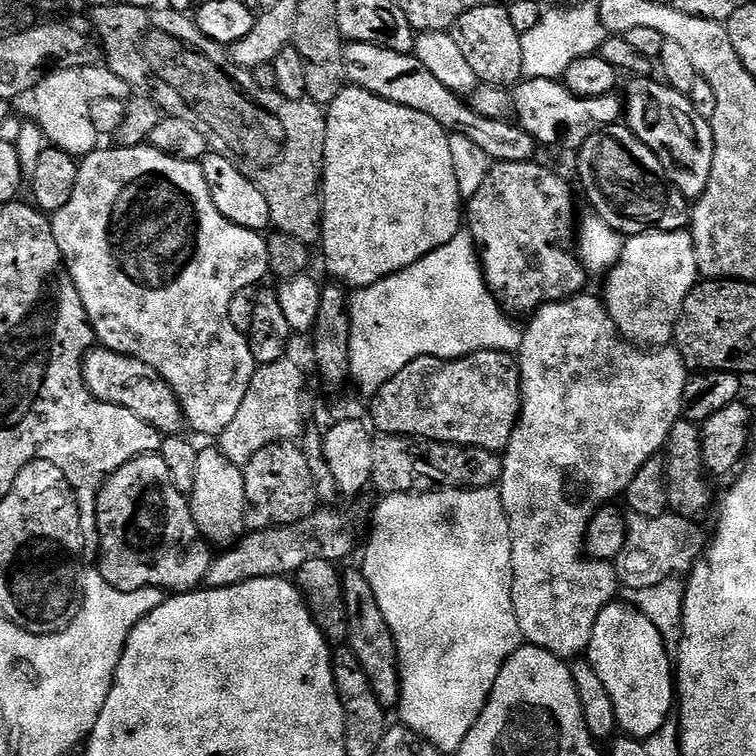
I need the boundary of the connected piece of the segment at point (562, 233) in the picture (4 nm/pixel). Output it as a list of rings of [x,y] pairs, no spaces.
[[[493,163],[486,182],[482,182],[478,194],[471,196],[466,204],[466,220],[472,223],[470,231],[480,253],[484,281],[500,307],[512,314],[531,314],[543,304],[581,295],[585,291],[584,283],[590,279],[578,255],[578,215],[572,188],[558,173],[536,163]]]

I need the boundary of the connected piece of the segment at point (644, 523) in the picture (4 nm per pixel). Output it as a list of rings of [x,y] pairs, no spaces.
[[[635,514],[627,517],[628,533],[626,544],[617,554],[614,567],[616,579],[624,584],[633,593],[638,590],[646,590],[650,586],[658,586],[671,576],[680,576],[691,572],[701,552],[706,547],[706,536],[699,528],[695,519],[665,514],[663,516],[638,516]]]

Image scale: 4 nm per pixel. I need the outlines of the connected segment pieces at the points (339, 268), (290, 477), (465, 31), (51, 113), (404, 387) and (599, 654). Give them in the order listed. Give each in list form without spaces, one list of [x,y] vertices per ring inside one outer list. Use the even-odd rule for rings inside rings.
[[[349,86],[334,98],[332,104],[327,105],[326,115],[326,150],[324,151],[324,179],[322,181],[322,203],[324,214],[322,217],[322,249],[324,248],[324,264],[333,281],[339,282],[349,290],[369,288],[426,258],[434,250],[446,246],[450,238],[454,238],[462,230],[462,197],[458,190],[458,178],[454,175],[454,161],[450,155],[449,133],[434,122],[426,114],[418,110],[410,110],[406,106],[398,106],[394,102],[386,102],[386,98],[378,98],[366,90]]]
[[[285,442],[271,444],[250,462],[243,465],[246,482],[246,522],[253,532],[264,528],[281,528],[294,522],[302,522],[309,514],[317,511],[318,501],[314,490],[314,477],[310,475],[310,466],[306,463],[304,449],[299,443]]]
[[[490,2],[486,6],[466,10],[466,14],[456,19],[450,31],[458,42],[458,50],[462,50],[466,62],[470,62],[470,70],[474,70],[480,84],[508,88],[520,83],[524,76],[522,42],[520,41],[522,33],[514,30],[507,7],[499,8],[496,2]]]
[[[61,68],[49,71],[43,82],[34,89],[36,96],[36,115],[34,120],[45,132],[49,145],[60,148],[66,154],[83,158],[97,151],[102,137],[94,128],[90,116],[92,100],[86,90],[86,82],[82,82],[82,74],[75,68]]]
[[[472,352],[457,360],[423,356],[398,370],[371,400],[370,424],[377,433],[437,440],[443,444],[465,444],[503,453],[520,420],[520,362],[511,352]]]
[[[635,603],[607,604],[594,622],[594,634],[590,634],[590,646],[586,658],[594,666],[594,674],[602,678],[602,686],[610,693],[610,702],[614,702],[616,722],[621,733],[635,736],[645,741],[654,735],[670,719],[674,712],[674,660],[670,650],[664,644],[662,634],[646,614],[636,609]]]

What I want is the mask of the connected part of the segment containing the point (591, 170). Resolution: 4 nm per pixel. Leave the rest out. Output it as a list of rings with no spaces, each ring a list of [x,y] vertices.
[[[623,123],[595,132],[578,150],[580,184],[592,199],[595,215],[625,237],[643,232],[682,232],[690,224],[690,202],[674,186],[662,162]]]

